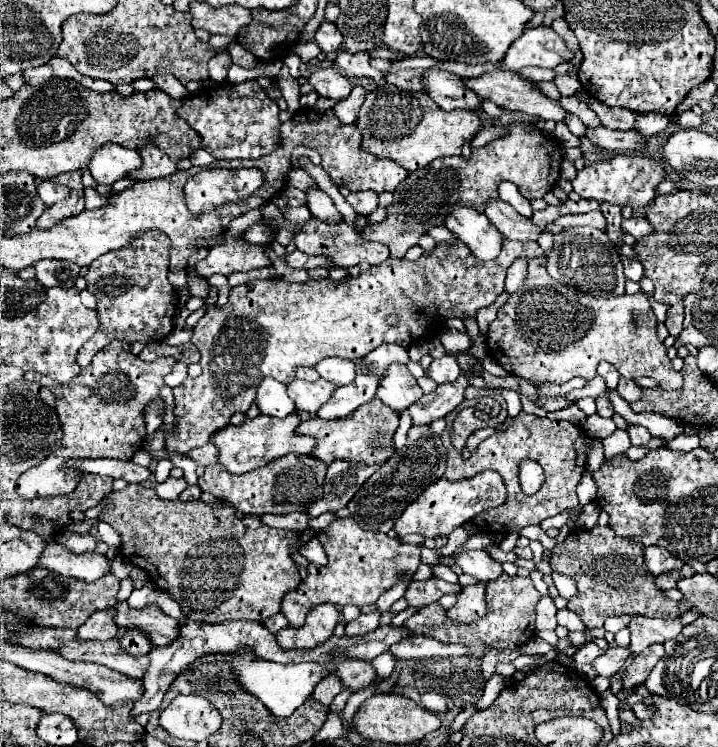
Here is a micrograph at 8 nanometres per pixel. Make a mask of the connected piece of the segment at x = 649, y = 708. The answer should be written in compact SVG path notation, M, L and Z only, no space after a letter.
M638 702L638 704L634 704L632 710L634 710L636 718L644 718L644 720L658 716L658 712L654 712L654 704L646 704L646 702Z

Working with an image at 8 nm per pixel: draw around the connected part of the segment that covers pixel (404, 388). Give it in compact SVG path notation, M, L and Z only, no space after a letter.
M392 364L386 376L382 378L376 396L394 412L402 412L414 402L418 402L424 396L424 392L406 366Z

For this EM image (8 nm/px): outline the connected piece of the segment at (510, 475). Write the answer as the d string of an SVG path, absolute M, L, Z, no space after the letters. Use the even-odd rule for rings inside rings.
M465 399L445 417L446 429L441 436L447 450L444 476L448 480L460 480L460 478L474 476L482 470L496 470L504 478L508 496L506 496L506 504L492 508L490 512L478 514L474 518L474 524L484 532L516 532L524 526L540 524L542 520L556 516L566 508L576 508L578 506L576 486L580 484L580 478L586 472L586 460L588 460L588 454L592 452L594 438L590 438L578 424L572 424L566 420L548 420L522 410L506 432L494 432L484 442L480 442L472 454L464 456L462 450L456 450L452 446L450 433L458 413L467 406L475 406L475 404L476 400ZM522 460L534 460L544 468L544 474L546 474L544 486L534 496L526 496L518 484L518 464Z

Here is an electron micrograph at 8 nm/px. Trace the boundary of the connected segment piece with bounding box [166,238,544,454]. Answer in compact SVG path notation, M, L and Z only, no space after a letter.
M504 238L500 256L494 258L494 260L482 262L482 260L478 260L478 256L474 256L474 252L466 250L460 240L454 240L454 242L438 242L436 248L434 248L430 254L424 252L418 260L406 260L406 258L394 260L394 258L388 258L388 260L384 260L384 262L378 264L378 266L370 266L370 268L368 268L364 274L360 274L358 278L350 278L350 276L348 276L348 278L344 278L342 282L332 282L332 280L326 278L326 280L308 280L308 282L304 282L304 284L292 284L292 282L286 282L286 280L282 280L282 278L266 278L266 280L252 280L252 282L246 282L246 284L242 284L242 286L232 288L226 306L222 306L222 308L220 308L220 306L212 306L210 310L206 310L206 314L198 320L198 324L196 324L194 330L192 330L192 344L194 344L194 346L200 350L200 354L202 354L202 358L200 358L202 374L200 374L198 378L188 378L188 380L182 382L182 386L174 388L174 400L176 400L174 414L176 414L176 426L178 426L178 430L176 430L174 436L166 438L166 450L168 450L168 452L182 452L182 454L186 454L186 452L190 452L192 448L198 448L208 443L210 436L212 436L214 432L218 432L218 428L228 426L228 420L230 420L232 414L236 414L236 412L246 412L246 410L252 406L252 402L254 402L254 392L256 392L258 384L260 384L266 376L272 376L272 378L276 378L276 380L282 382L282 384L288 384L288 382L294 378L294 372L296 372L298 366L316 366L320 360L324 360L324 358L328 358L328 356L338 356L338 358L356 362L356 360L360 360L362 356L366 356L368 352L372 352L374 348L378 348L382 342L394 342L394 344L400 344L402 348L410 348L416 340L428 340L432 334L436 334L436 332L444 326L444 320L446 320L446 318L460 318L460 320L476 318L476 314L478 314L480 308L494 304L494 300L504 292L506 270L508 270L508 266L510 266L514 260L518 260L518 258L530 260L530 258L536 258L536 256L542 256L542 254L544 254L542 248L540 248L538 242L534 242L534 240L522 242L522 240L506 240L506 238Z

